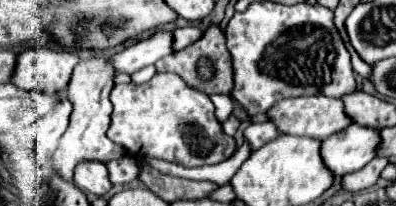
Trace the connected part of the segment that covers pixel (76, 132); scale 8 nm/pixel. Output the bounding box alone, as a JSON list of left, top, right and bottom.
[51,58,125,180]

